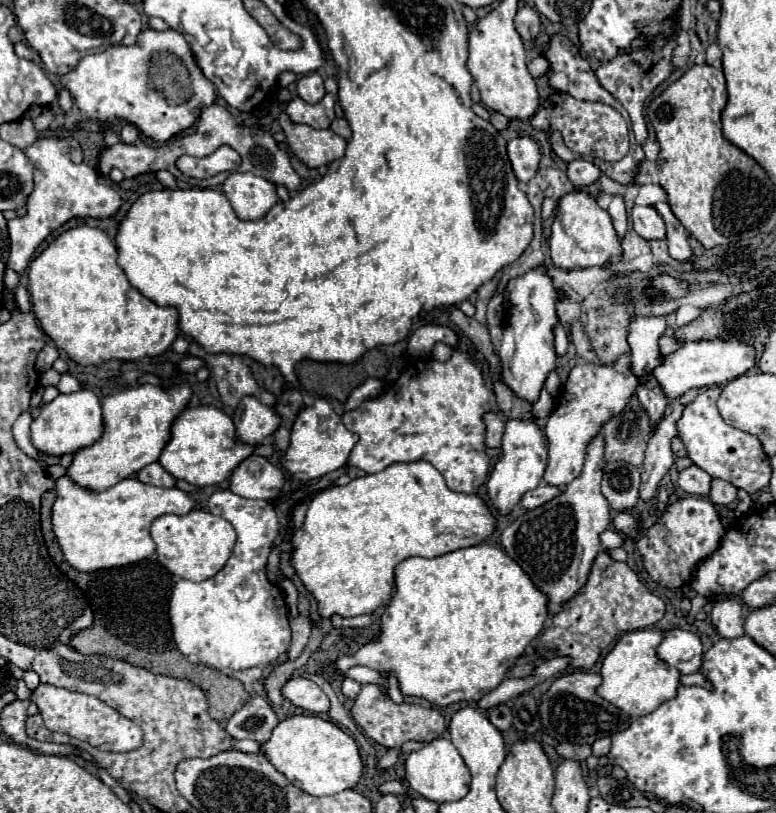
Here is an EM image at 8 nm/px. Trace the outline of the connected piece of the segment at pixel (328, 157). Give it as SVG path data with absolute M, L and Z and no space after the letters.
M280 120L286 134L290 152L310 168L330 164L344 156L346 140L332 130L308 128L308 124L292 124L292 120Z

